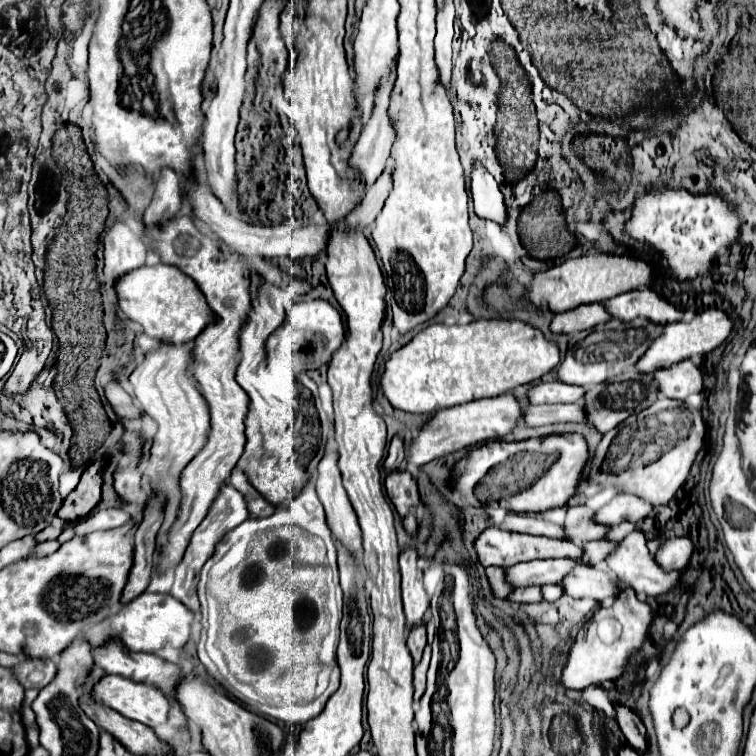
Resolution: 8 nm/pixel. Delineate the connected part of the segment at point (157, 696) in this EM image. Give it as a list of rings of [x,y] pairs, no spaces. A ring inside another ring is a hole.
[[[103,675],[93,687],[93,695],[97,695],[95,699],[99,699],[103,705],[151,729],[167,723],[171,709],[169,699],[155,685],[135,683],[119,675]]]

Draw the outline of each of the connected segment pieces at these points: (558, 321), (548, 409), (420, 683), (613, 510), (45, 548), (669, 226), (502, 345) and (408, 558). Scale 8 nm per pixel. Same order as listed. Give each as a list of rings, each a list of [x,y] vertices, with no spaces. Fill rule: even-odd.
[[[589,303],[569,309],[565,313],[557,313],[551,321],[551,331],[555,333],[575,333],[583,329],[591,329],[599,323],[609,321],[611,315],[603,303]]]
[[[585,403],[575,405],[527,405],[525,407],[525,423],[529,427],[575,421],[585,423]]]
[[[426,645],[423,651],[422,658],[419,663],[414,666],[413,670],[413,685],[414,685],[414,693],[413,700],[415,703],[415,707],[417,707],[417,701],[421,699],[421,695],[423,695],[423,691],[426,689],[426,676],[427,670],[429,668],[430,659],[431,659],[431,646]]]
[[[621,493],[615,499],[611,499],[605,507],[601,507],[595,515],[599,523],[605,525],[619,525],[621,521],[643,521],[653,511],[653,505],[633,493]]]
[[[49,540],[45,542],[38,543],[37,547],[33,550],[33,555],[35,557],[44,557],[52,554],[58,550],[60,543],[56,540]]]
[[[653,185],[645,197],[633,205],[633,217],[625,231],[653,245],[669,263],[673,277],[683,281],[687,277],[703,275],[711,269],[721,247],[729,247],[739,239],[739,217],[733,213],[723,197],[691,195],[685,189],[661,189]]]
[[[481,319],[467,325],[429,325],[419,331],[409,345],[395,351],[385,365],[385,373],[381,377],[381,387],[385,397],[393,407],[409,413],[435,413],[445,407],[461,405],[473,399],[483,397],[499,397],[509,393],[511,389],[541,379],[545,373],[553,371],[561,361],[561,351],[557,343],[545,339],[539,327],[533,327],[521,319]]]
[[[405,547],[399,557],[401,565],[401,589],[403,589],[403,611],[407,627],[419,623],[429,609],[429,595],[423,587],[423,569],[419,567],[419,555],[415,547]]]

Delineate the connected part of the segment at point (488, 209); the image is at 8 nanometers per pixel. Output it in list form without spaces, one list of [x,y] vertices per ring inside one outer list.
[[[475,167],[475,171],[473,171],[471,195],[473,195],[473,203],[475,203],[475,213],[481,219],[491,219],[499,225],[507,223],[509,211],[505,205],[505,197],[499,191],[497,181],[483,167]]]

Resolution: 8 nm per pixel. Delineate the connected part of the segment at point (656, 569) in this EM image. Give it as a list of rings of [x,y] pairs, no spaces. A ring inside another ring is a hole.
[[[635,529],[631,535],[627,535],[619,547],[607,557],[607,567],[619,577],[621,583],[625,583],[627,587],[635,589],[637,593],[645,593],[645,595],[663,595],[673,591],[679,583],[685,571],[665,571],[659,563],[655,563],[655,559],[651,559],[647,547],[645,547],[645,535],[641,529]]]

